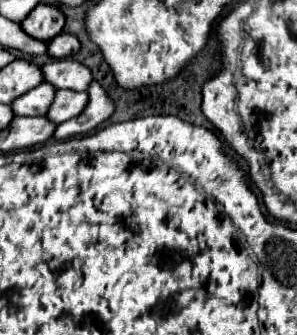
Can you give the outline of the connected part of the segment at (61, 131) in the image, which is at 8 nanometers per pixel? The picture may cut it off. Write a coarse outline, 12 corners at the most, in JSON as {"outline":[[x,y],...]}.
{"outline":[[96,80],[90,82],[86,108],[58,124],[54,140],[82,136],[114,112]]}

